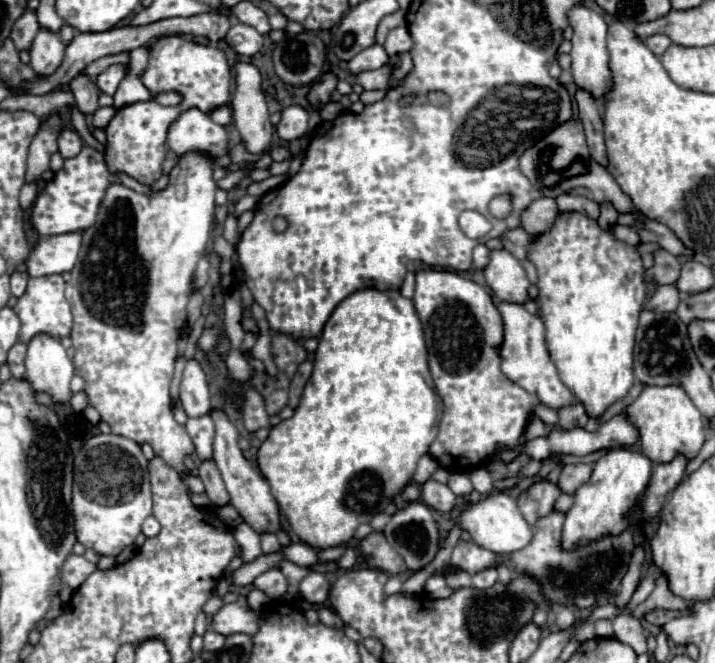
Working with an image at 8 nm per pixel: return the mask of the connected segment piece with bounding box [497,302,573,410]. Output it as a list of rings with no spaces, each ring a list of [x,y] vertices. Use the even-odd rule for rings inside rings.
[[[499,302],[497,304],[503,324],[505,324],[505,342],[501,346],[501,370],[503,374],[519,384],[523,390],[535,394],[545,406],[549,408],[563,408],[573,404],[573,394],[569,388],[561,382],[555,364],[549,358],[547,344],[545,344],[545,326],[539,316],[529,314],[525,306],[513,304],[513,302]]]

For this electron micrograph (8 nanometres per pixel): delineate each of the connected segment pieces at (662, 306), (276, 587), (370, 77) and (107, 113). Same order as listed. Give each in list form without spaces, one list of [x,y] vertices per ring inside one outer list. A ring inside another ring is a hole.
[[[659,286],[657,292],[645,300],[645,308],[651,308],[653,312],[673,312],[679,304],[679,294],[675,286]]]
[[[271,568],[265,574],[261,574],[259,578],[255,578],[253,586],[259,588],[261,592],[265,592],[271,600],[277,600],[287,592],[287,580],[279,568]]]
[[[385,64],[379,70],[357,74],[357,82],[365,90],[383,90],[383,88],[387,88],[387,80],[391,80],[391,66],[389,64]]]
[[[97,108],[93,112],[93,126],[95,128],[105,128],[109,124],[109,120],[113,118],[115,108]]]

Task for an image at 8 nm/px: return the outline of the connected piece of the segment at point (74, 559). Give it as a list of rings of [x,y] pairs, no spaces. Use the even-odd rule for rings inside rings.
[[[71,554],[71,556],[65,560],[63,568],[61,568],[63,582],[69,584],[71,588],[79,588],[79,586],[85,582],[85,578],[87,578],[95,568],[97,568],[97,566],[91,564],[89,560],[85,560],[85,556],[75,556],[75,554]]]

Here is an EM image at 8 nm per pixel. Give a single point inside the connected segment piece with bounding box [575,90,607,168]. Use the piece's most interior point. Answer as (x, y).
(589, 112)

